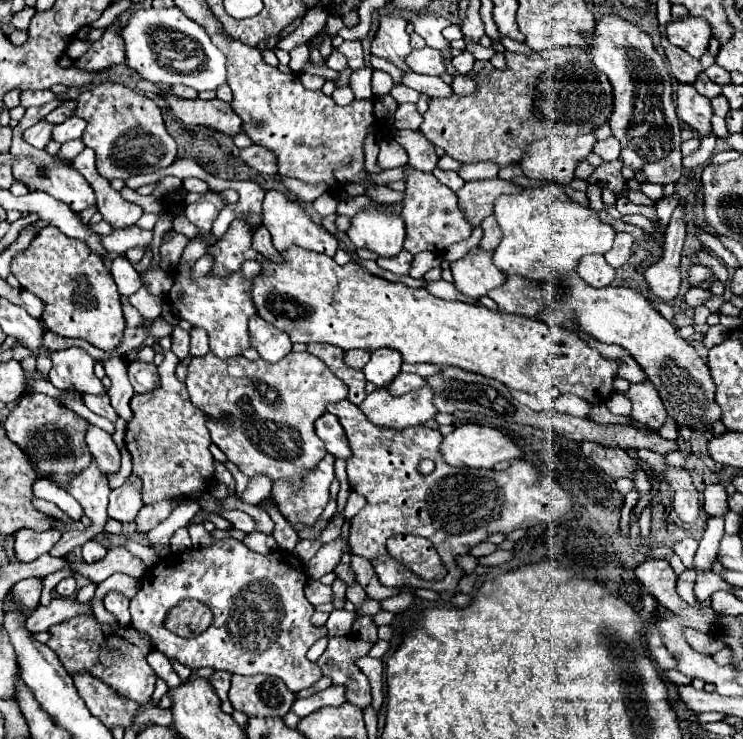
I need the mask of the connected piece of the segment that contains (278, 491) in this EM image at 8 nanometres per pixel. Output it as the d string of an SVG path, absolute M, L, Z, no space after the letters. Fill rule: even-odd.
M327 454L309 478L305 478L305 490L301 494L291 494L289 486L273 486L271 496L279 502L279 510L289 522L301 522L301 524L315 524L317 516L323 512L323 508L329 502L329 486L335 480L333 472L335 458Z

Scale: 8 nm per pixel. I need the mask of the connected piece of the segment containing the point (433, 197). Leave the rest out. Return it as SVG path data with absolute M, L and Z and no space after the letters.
M407 168L407 190L403 198L403 212L401 218L405 222L407 238L405 238L405 250L409 250L413 256L429 250L429 252L443 252L447 246L467 240L471 236L471 226L463 218L459 206L457 206L457 196L453 190L437 182L433 174L419 172L415 168Z

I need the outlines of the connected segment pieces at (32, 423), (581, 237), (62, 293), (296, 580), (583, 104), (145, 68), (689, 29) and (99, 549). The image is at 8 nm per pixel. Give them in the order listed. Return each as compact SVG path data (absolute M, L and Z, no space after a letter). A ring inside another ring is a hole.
M23 394L9 410L3 426L9 440L29 456L35 472L59 488L65 488L81 470L91 464L91 454L85 444L89 422L67 408L61 398L51 398L47 394Z
M555 184L541 188L527 188L517 196L497 198L495 218L503 232L501 244L493 252L493 264L505 274L517 274L531 280L545 282L551 274L571 274L579 260L587 254L605 254L611 250L615 230L601 222L587 208L563 198L557 198Z
M50 224L39 231L31 246L12 260L11 272L25 290L41 298L45 306L41 320L51 332L67 338L83 338L101 350L113 350L119 344L125 330L123 310L119 302L121 294L117 292L117 286L109 270L101 266L101 258L93 258L93 254L89 254L89 250L81 246L81 242L73 242L71 238L65 238L65 234L61 234L57 227Z
M235 538L213 540L213 544L207 548L189 548L185 552L175 552L147 568L145 576L141 578L141 588L131 600L131 626L135 630L147 632L157 650L161 650L167 658L177 658L191 670L209 666L213 670L225 670L231 674L271 674L281 678L295 694L303 688L309 688L323 676L321 668L305 658L313 642L327 636L325 626L311 624L311 614L315 612L315 608L305 598L307 580L309 578L303 562L299 562L299 558L289 552L275 550L269 554L259 554L249 550L241 540ZM181 600L199 600L211 608L213 624L203 634L195 638L181 638L165 628L169 610Z
M561 48L561 50L545 50L533 52L529 56L505 52L507 70L493 70L491 78L477 86L473 96L457 96L451 98L431 98L429 110L423 114L421 132L425 138L443 148L451 158L459 162L481 162L491 160L501 166L517 164L523 158L523 148L533 140L541 138L549 132L559 132L561 136L577 136L587 134L591 128L609 120L611 114L611 86L605 74L597 72L589 54L577 48Z
M177 6L173 8L145 8L133 10L129 22L123 28L125 38L125 64L141 74L149 82L163 82L163 84L185 84L195 90L217 90L219 84L225 82L225 54L209 40L207 32L193 20L189 20Z
M689 14L685 18L673 18L665 26L665 36L671 44L683 48L693 58L701 58L709 46L711 26L705 18Z
M95 538L85 542L81 548L83 548L83 560L85 562L97 562L97 560L105 558L105 554L107 554L107 548L101 542L97 542Z

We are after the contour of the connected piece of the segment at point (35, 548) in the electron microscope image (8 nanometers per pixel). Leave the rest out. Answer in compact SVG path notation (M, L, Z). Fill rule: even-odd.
M55 526L43 532L23 528L15 536L15 554L21 562L33 562L41 554L51 552L51 548L59 542L59 538L61 538L61 530L57 530Z

